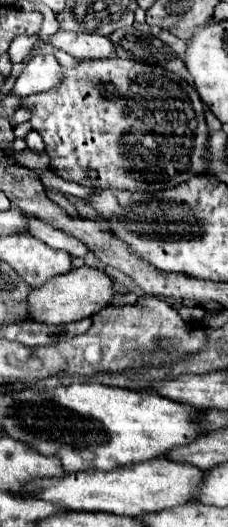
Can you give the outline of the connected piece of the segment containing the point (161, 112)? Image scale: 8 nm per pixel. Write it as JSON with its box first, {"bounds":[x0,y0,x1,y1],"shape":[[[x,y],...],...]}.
{"bounds":[21,57,209,191],"shape":[[[119,57],[79,61],[75,67],[63,69],[61,83],[55,85],[53,89],[45,91],[45,93],[31,95],[31,97],[23,97],[21,107],[29,109],[29,113],[31,113],[29,123],[33,125],[33,131],[37,131],[45,141],[45,153],[49,155],[51,171],[55,175],[63,177],[65,181],[75,181],[75,183],[91,187],[91,189],[101,187],[101,189],[127,189],[127,191],[159,191],[159,189],[169,189],[173,185],[185,183],[191,177],[201,175],[205,171],[203,151],[205,151],[205,143],[207,143],[207,137],[209,137],[209,129],[205,125],[205,105],[201,103],[195,89],[185,79],[181,79],[179,75],[167,71],[167,79],[165,79],[165,69],[163,67],[147,65],[147,63],[139,63],[139,61],[129,61],[129,59],[119,59]]]}

